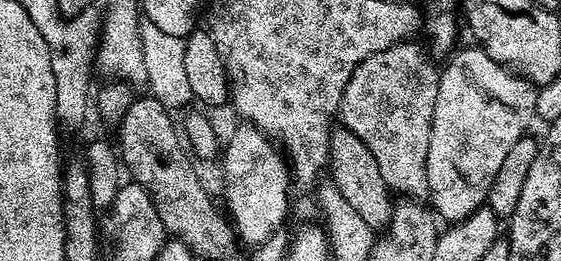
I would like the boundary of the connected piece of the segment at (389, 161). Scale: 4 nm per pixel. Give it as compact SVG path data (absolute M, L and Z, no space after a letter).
M404 42L365 58L365 62L361 62L357 70L353 70L339 103L342 127L357 134L357 138L361 138L365 146L369 146L373 158L377 158L377 166L381 166L381 178L385 178L392 193L402 194L407 198L423 198L428 195L429 134L433 126L433 106L437 106L439 89L440 69L437 64L435 68L436 61L422 47L420 48L415 42Z

